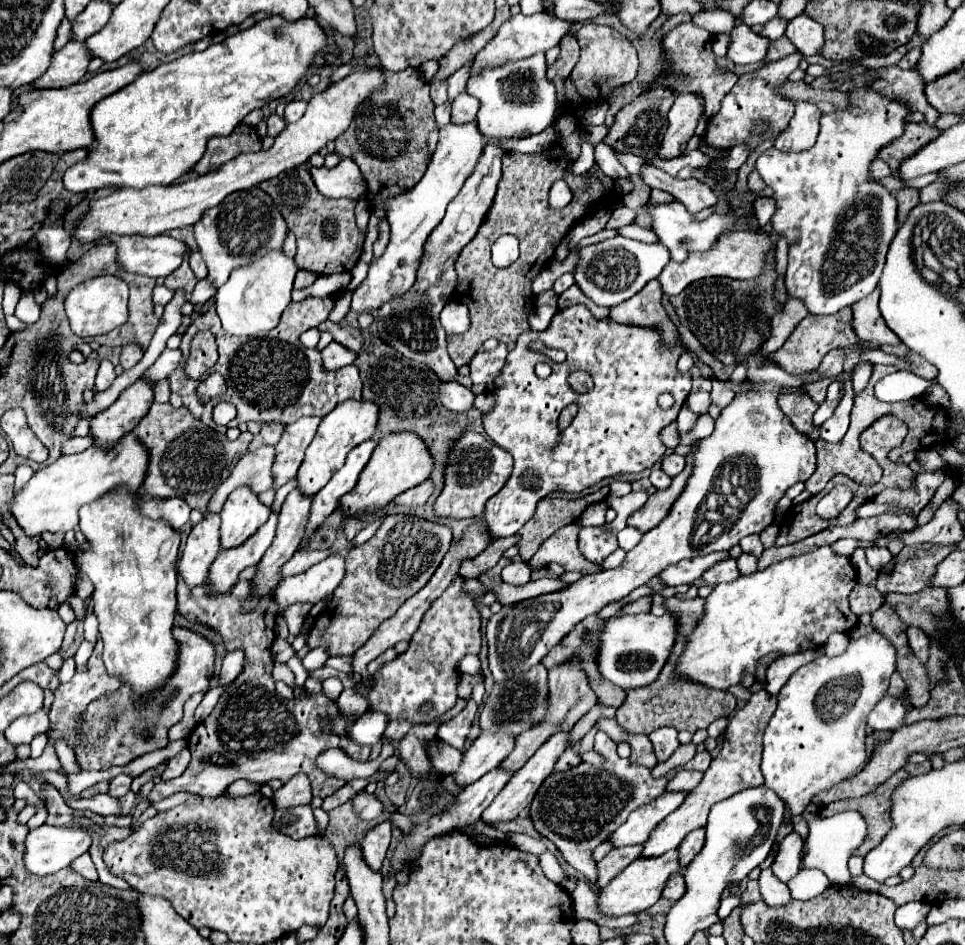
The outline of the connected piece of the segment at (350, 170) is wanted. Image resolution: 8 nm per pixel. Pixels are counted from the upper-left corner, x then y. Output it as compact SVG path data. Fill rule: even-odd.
M342 160L336 168L312 168L310 170L316 188L326 198L352 198L360 200L366 196L366 182L360 168L352 160Z

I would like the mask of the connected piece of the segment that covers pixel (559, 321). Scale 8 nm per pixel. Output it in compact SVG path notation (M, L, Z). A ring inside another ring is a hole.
M584 304L558 310L552 318L552 324L544 332L522 332L516 340L516 348L508 352L506 364L494 380L494 408L482 414L482 424L486 434L494 444L506 448L514 458L514 470L504 488L496 494L496 498L488 500L484 510L484 520L494 538L516 534L534 514L536 504L548 496L550 492L582 492L584 488L594 486L604 478L616 478L620 474L638 474L646 468L652 468L666 452L666 446L660 440L660 432L664 426L676 420L684 400L692 388L692 372L680 372L676 368L680 354L684 352L682 344L672 348L662 348L662 330L656 326L632 326L618 324L610 318L596 320ZM530 340L544 340L548 348L564 350L566 360L562 364L552 362L548 356L528 350ZM538 362L548 362L552 366L552 374L546 380L540 380L534 374L534 366ZM572 370L584 370L594 378L592 390L584 394L576 394L566 378ZM662 392L670 392L674 396L674 406L670 410L662 410L658 406L658 396ZM568 404L578 404L578 414L572 424L560 432L558 416L562 408Z

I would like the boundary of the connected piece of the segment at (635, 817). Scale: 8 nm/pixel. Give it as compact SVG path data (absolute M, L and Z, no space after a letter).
M684 792L660 794L656 800L634 810L628 816L628 820L608 836L608 842L616 848L630 846L630 844L644 844L644 838L648 838L648 830L652 830L652 826L656 826L656 822L662 822L666 818L666 814L676 810L676 806L680 806L680 802L684 802L682 798L686 798Z

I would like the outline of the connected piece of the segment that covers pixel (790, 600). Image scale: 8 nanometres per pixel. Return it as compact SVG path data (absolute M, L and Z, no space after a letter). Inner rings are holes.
M824 546L812 554L782 560L768 566L766 570L740 576L734 582L718 584L706 598L704 614L688 636L684 652L678 656L676 668L672 672L674 678L690 680L714 690L728 690L740 682L744 672L756 672L758 660L770 652L796 654L808 648L824 646L832 632L848 632L858 622L858 616L852 614L848 606L848 594L852 586L856 586L856 572L850 564L850 558L838 556L830 546Z

